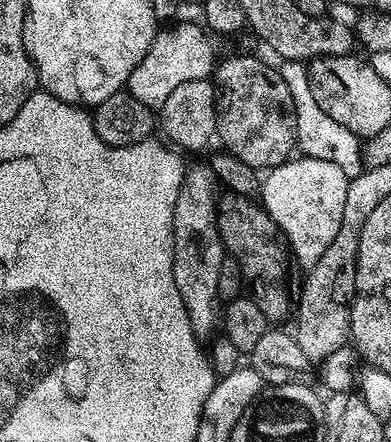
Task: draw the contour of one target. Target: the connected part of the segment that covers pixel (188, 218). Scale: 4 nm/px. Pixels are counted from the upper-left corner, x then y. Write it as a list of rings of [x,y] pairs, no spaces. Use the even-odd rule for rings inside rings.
[[[203,162],[193,167],[190,165],[181,182],[172,216],[172,276],[175,279],[175,288],[178,288],[179,296],[187,308],[192,331],[198,338],[209,335],[215,328],[216,320],[217,323],[219,320],[219,312],[218,309],[216,312],[215,306],[218,301],[219,270],[225,253],[217,232],[216,194],[217,184],[213,169]]]

